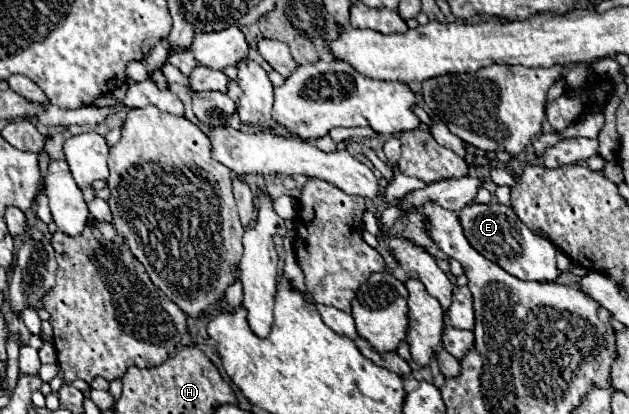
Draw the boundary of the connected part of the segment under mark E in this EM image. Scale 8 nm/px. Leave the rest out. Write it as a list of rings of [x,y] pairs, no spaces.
[[[498,202],[490,204],[468,204],[460,212],[460,222],[468,242],[488,260],[502,266],[508,274],[520,280],[536,280],[536,282],[554,282],[562,272],[556,266],[556,250],[550,240],[536,236],[532,230],[518,220],[512,208],[502,206]]]

